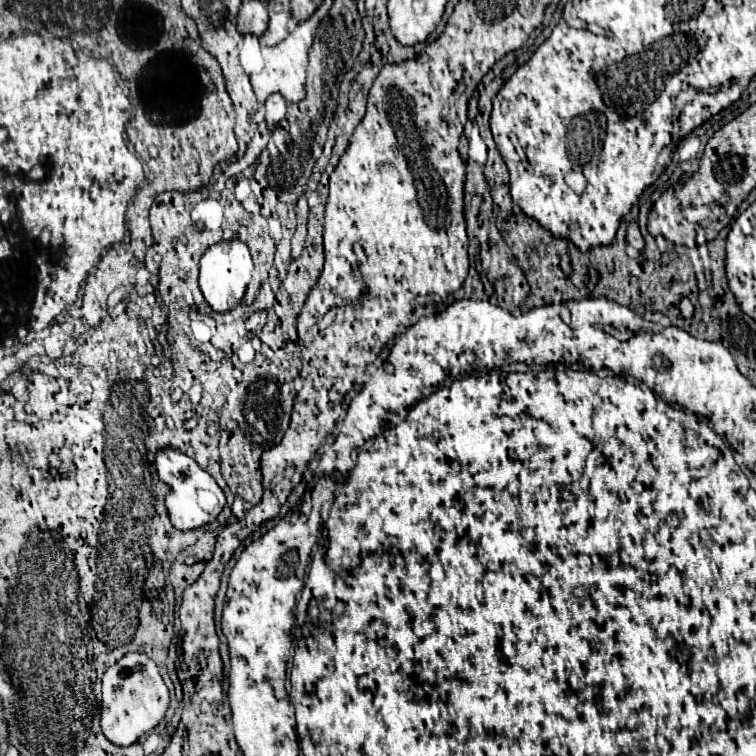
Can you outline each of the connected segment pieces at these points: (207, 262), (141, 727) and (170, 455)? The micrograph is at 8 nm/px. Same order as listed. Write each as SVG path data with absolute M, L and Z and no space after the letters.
M229 239L229 241L221 241L211 245L203 257L201 257L201 273L199 273L199 287L203 291L205 301L211 305L213 311L225 313L235 309L247 289L247 283L251 281L251 273L253 273L253 261L251 261L251 253L247 243L239 241L239 239Z
M127 653L103 675L101 729L103 735L121 747L133 745L143 733L157 727L169 707L169 691L161 679L157 665L143 653Z
M171 445L159 449L155 455L155 467L159 479L171 487L171 491L165 497L165 507L169 511L169 519L175 529L189 531L203 527L205 523L211 523L225 507L225 493L215 483L215 479L205 469L201 469L195 459L181 453L179 449Z

